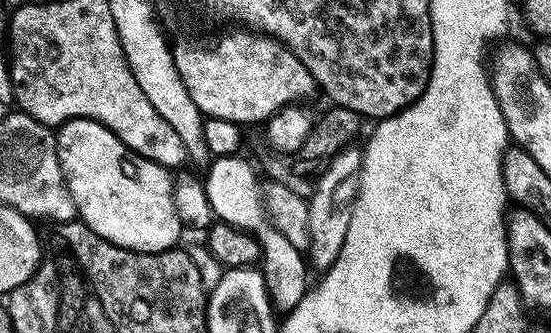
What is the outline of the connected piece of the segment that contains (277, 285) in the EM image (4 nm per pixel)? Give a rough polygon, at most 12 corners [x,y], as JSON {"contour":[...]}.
{"contour":[[243,157],[205,177],[214,218],[258,239],[272,304],[293,311],[309,263],[267,218]]}

